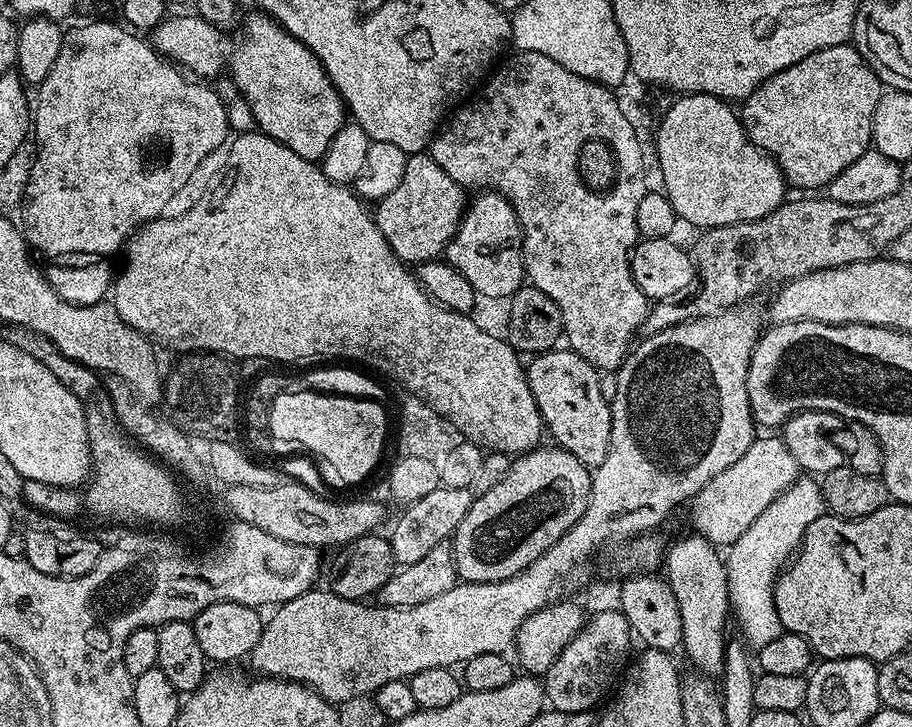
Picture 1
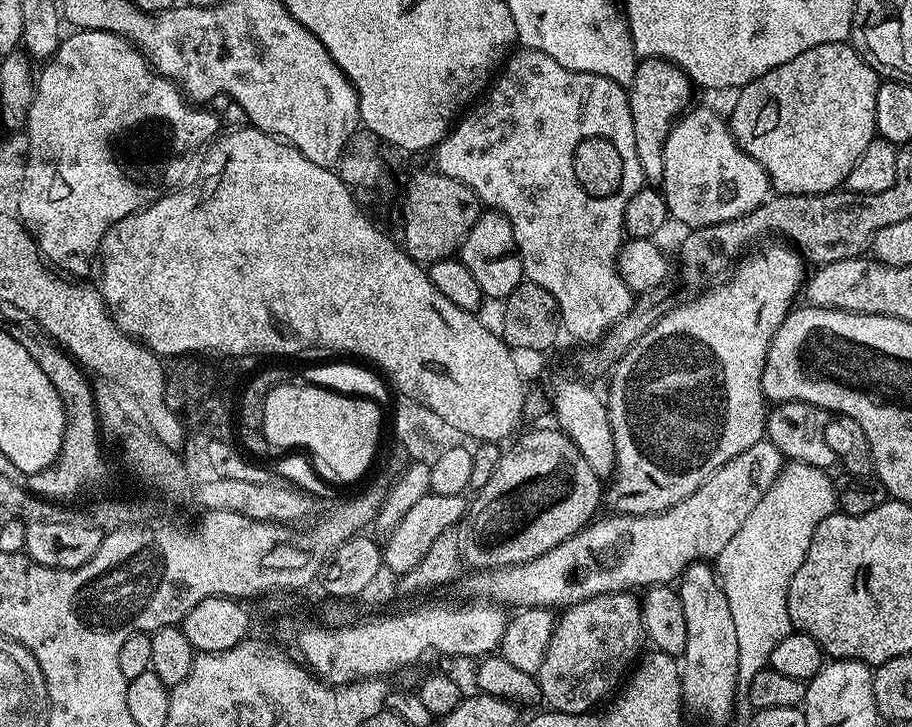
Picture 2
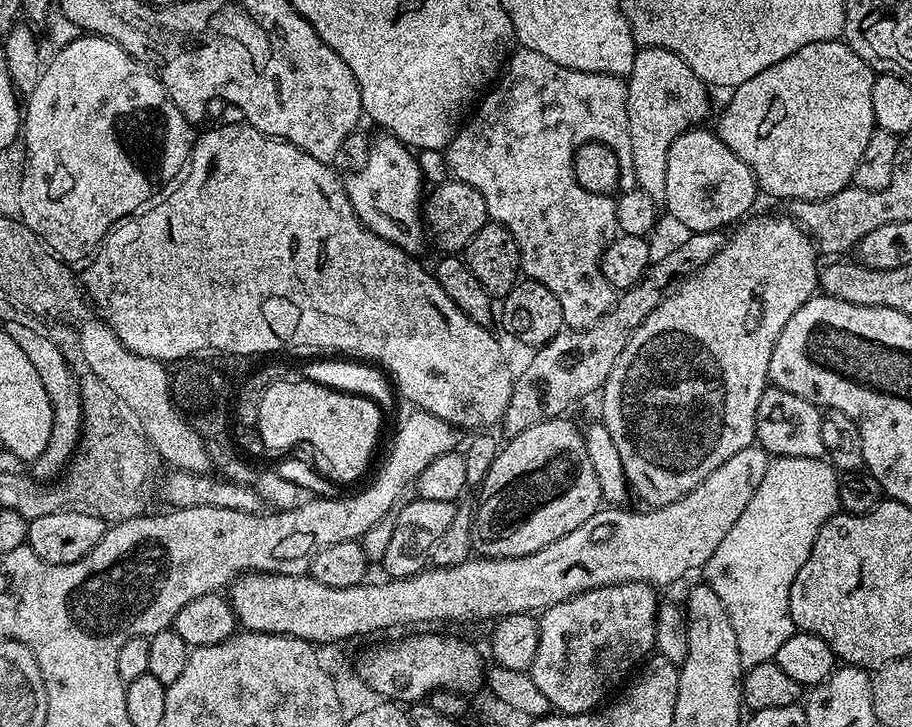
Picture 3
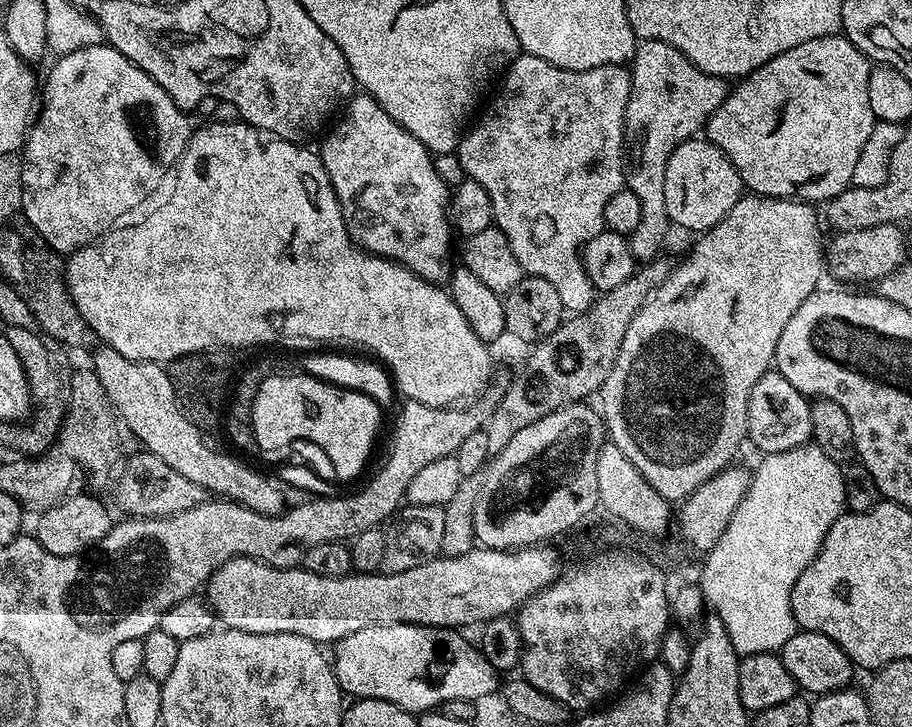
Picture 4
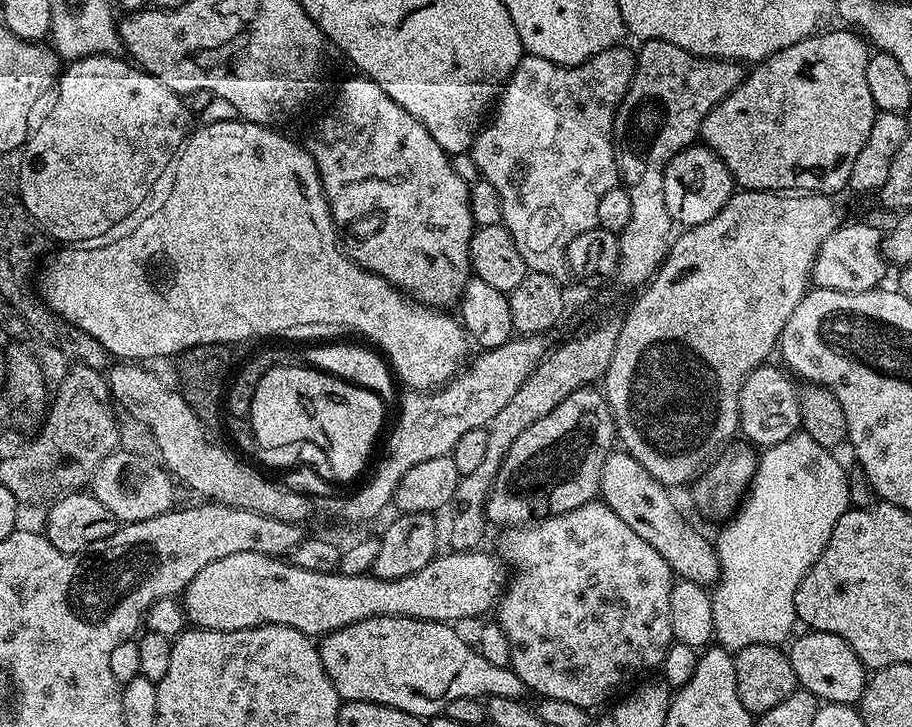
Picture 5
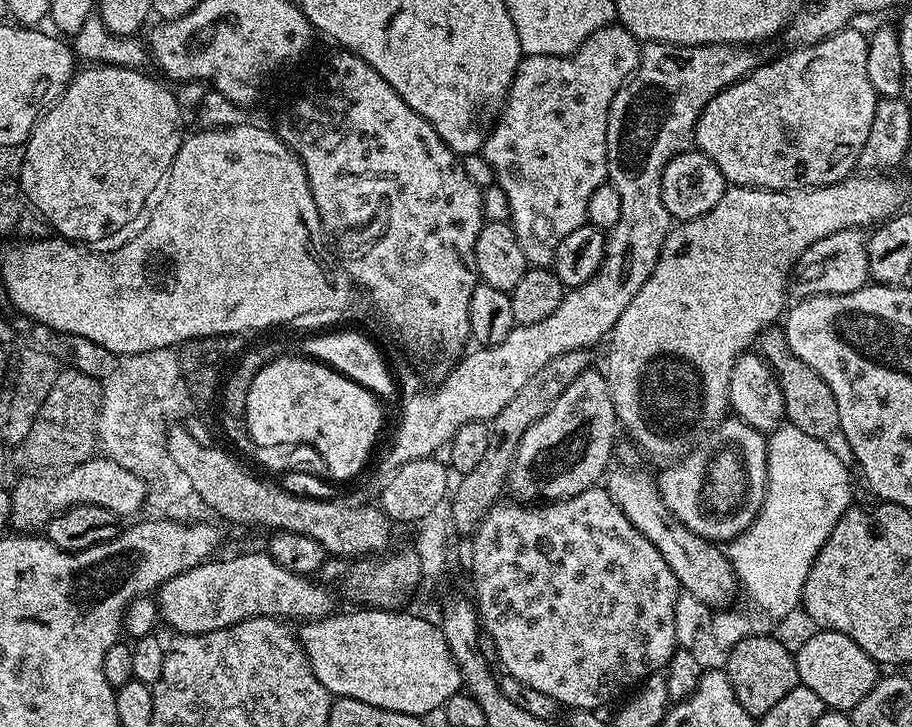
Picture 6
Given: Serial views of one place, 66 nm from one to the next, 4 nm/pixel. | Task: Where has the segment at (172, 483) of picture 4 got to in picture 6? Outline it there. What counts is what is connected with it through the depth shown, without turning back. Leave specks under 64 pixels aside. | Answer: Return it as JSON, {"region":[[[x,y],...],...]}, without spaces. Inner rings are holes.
{"region":[[[101,454],[93,455],[91,460],[81,464],[71,465],[67,470],[51,474],[23,475],[14,488],[12,487],[11,525],[15,529],[33,531],[45,527],[48,521],[59,512],[75,504],[93,504],[110,510],[121,518],[132,516],[145,507],[148,490],[144,480],[120,466],[117,462],[108,460]]]}

